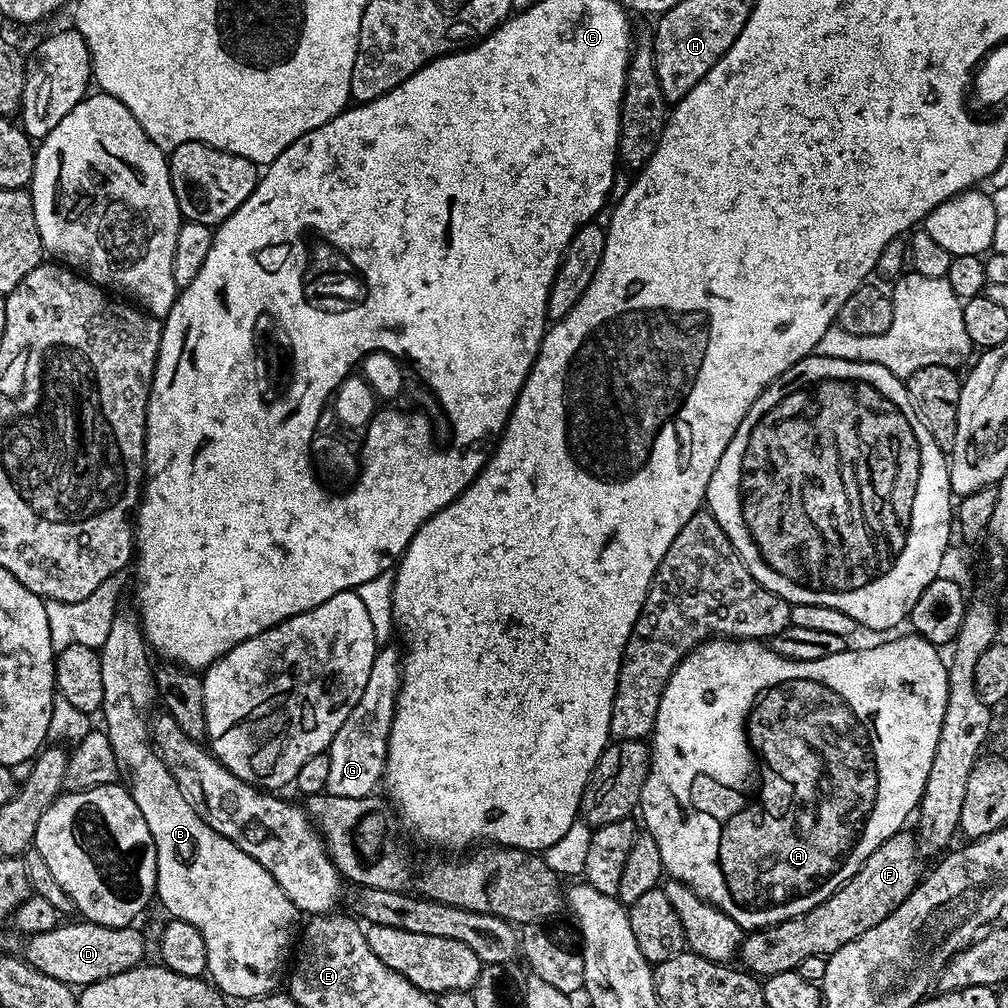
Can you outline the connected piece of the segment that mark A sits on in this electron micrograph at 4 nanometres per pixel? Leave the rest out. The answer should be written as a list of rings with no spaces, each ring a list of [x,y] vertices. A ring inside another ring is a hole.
[[[915,634],[900,636],[897,640],[888,640],[885,644],[876,644],[873,648],[860,648],[857,652],[845,650],[838,654],[830,654],[830,658],[814,658],[813,660],[788,660],[782,654],[772,651],[767,643],[759,640],[737,640],[735,638],[713,638],[705,640],[703,644],[694,649],[688,657],[680,663],[674,670],[674,674],[668,680],[666,690],[662,694],[662,702],[658,706],[658,718],[656,727],[652,730],[650,737],[650,767],[648,777],[644,783],[644,789],[640,795],[638,805],[639,815],[644,815],[643,827],[658,842],[658,850],[662,853],[662,866],[665,873],[671,879],[681,880],[690,890],[701,896],[706,902],[710,902],[718,910],[730,914],[734,922],[745,930],[755,930],[758,928],[771,928],[774,924],[781,924],[784,920],[789,920],[795,916],[803,916],[814,906],[818,906],[830,894],[834,894],[847,880],[853,876],[882,846],[884,840],[891,838],[895,832],[901,831],[908,820],[908,815],[915,813],[920,807],[920,799],[926,786],[926,778],[930,774],[930,762],[934,762],[934,750],[938,746],[938,734],[942,730],[942,718],[946,714],[946,702],[948,701],[948,665],[945,657],[940,657],[941,649],[935,644],[931,644],[926,638]]]

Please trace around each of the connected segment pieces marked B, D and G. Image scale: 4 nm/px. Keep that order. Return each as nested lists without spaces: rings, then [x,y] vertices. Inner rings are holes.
[[[117,611],[111,623],[110,634],[98,651],[102,662],[102,728],[110,738],[110,746],[114,746],[114,758],[118,758],[126,787],[138,810],[142,810],[142,818],[146,818],[146,826],[150,826],[150,834],[154,838],[155,899],[164,903],[169,917],[190,922],[190,926],[198,926],[198,934],[202,934],[202,940],[206,942],[207,975],[225,997],[237,996],[237,1001],[243,1002],[275,993],[279,984],[281,987],[282,973],[289,963],[290,949],[297,931],[298,913],[294,902],[286,898],[286,890],[282,890],[282,886],[274,882],[272,875],[261,864],[254,862],[250,854],[234,846],[234,842],[215,832],[198,815],[194,806],[186,802],[186,794],[182,794],[174,774],[170,774],[170,770],[164,765],[164,759],[156,752],[156,746],[152,743],[150,716],[144,711],[148,704],[157,703],[158,693],[154,683],[154,664],[148,661],[150,649],[144,638],[144,629],[140,627],[139,615],[135,611]]]
[[[60,922],[42,934],[27,937],[28,945],[22,951],[23,959],[42,974],[50,974],[50,978],[58,978],[58,982],[69,986],[93,984],[102,978],[122,974],[145,959],[144,936],[136,926],[111,928],[101,924],[79,923]]]
[[[381,647],[374,658],[374,666],[370,666],[370,678],[366,682],[366,690],[362,690],[362,698],[358,698],[358,706],[350,710],[346,722],[334,734],[332,745],[327,753],[330,758],[330,778],[326,789],[329,796],[338,798],[362,798],[371,796],[381,787],[384,779],[384,767],[388,757],[388,739],[396,713],[396,699],[400,693],[402,679],[402,652],[401,649]]]

